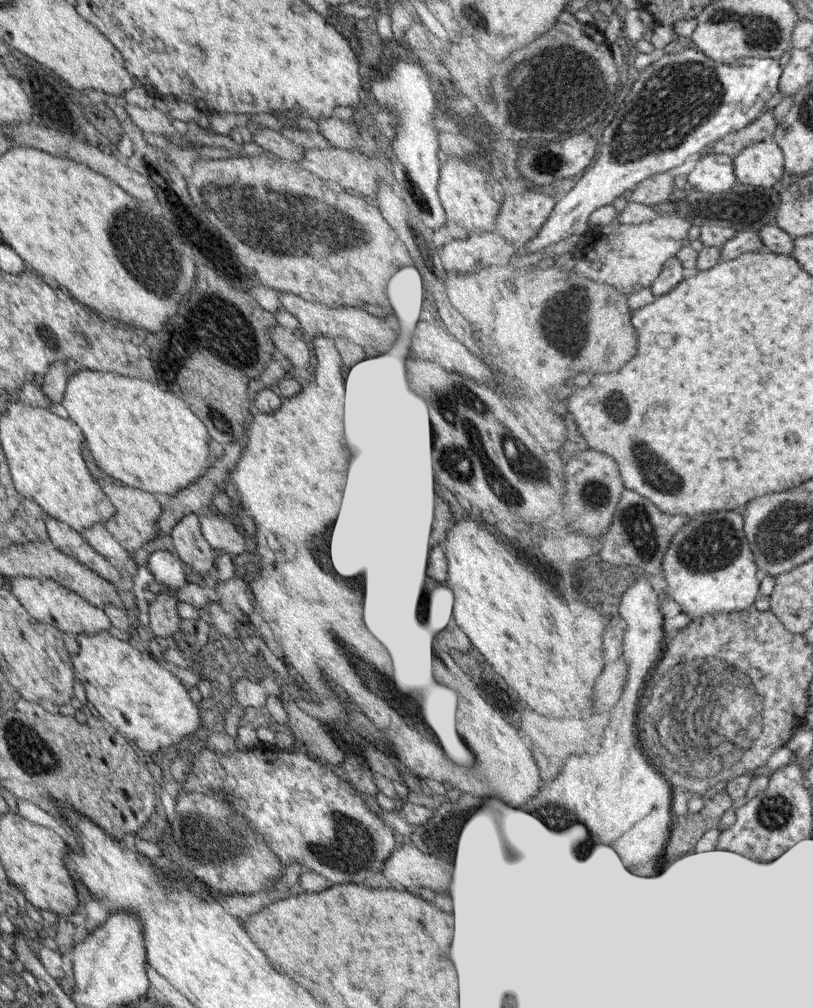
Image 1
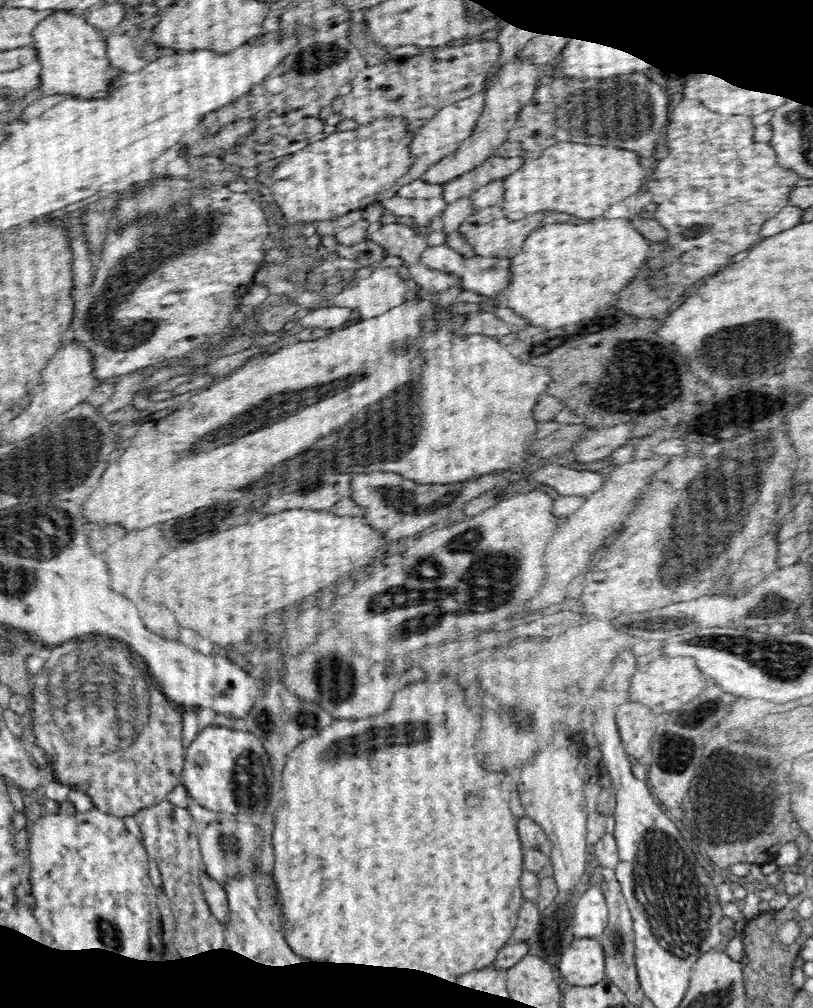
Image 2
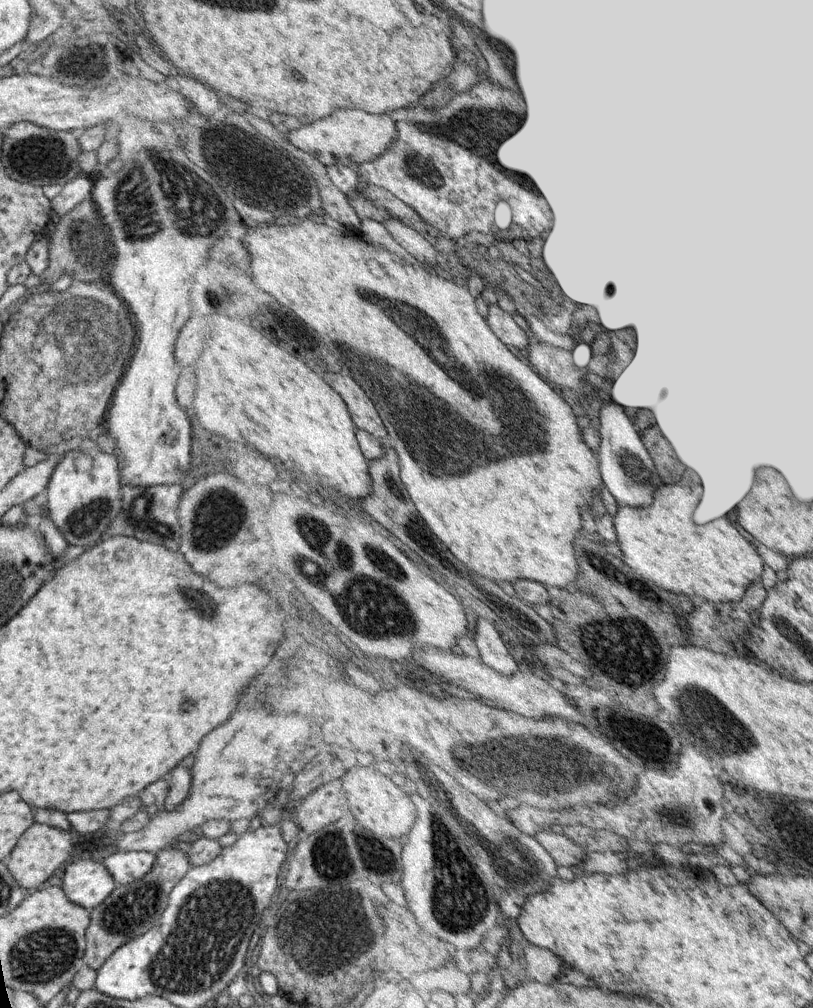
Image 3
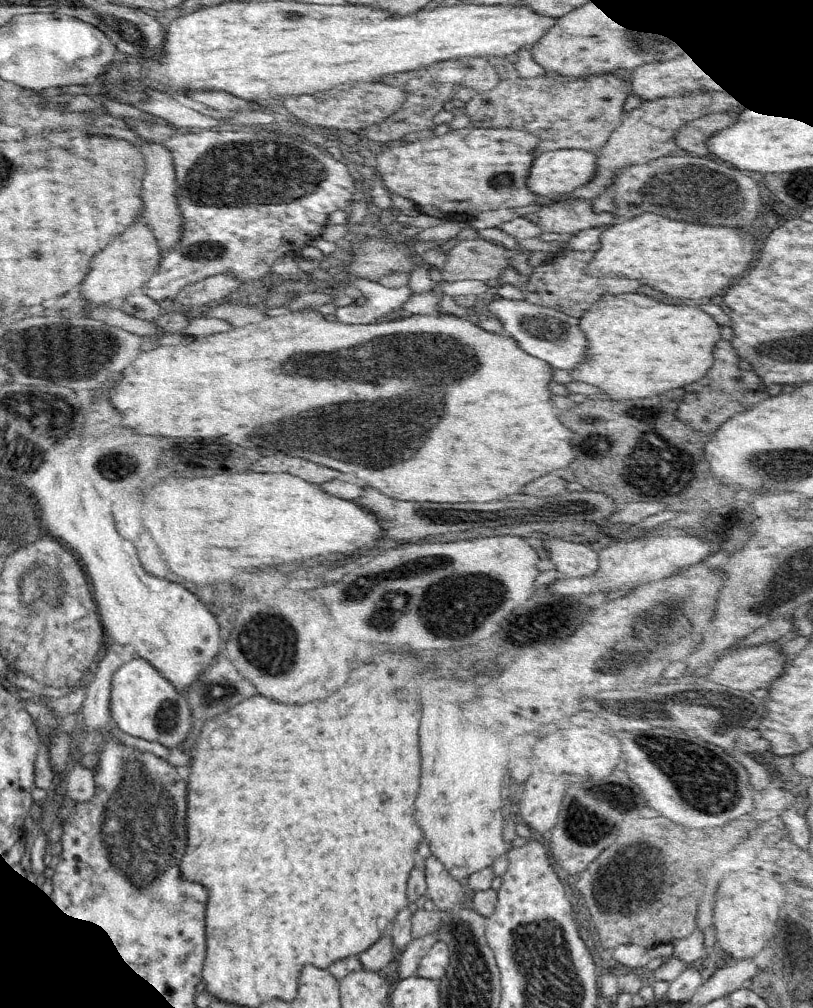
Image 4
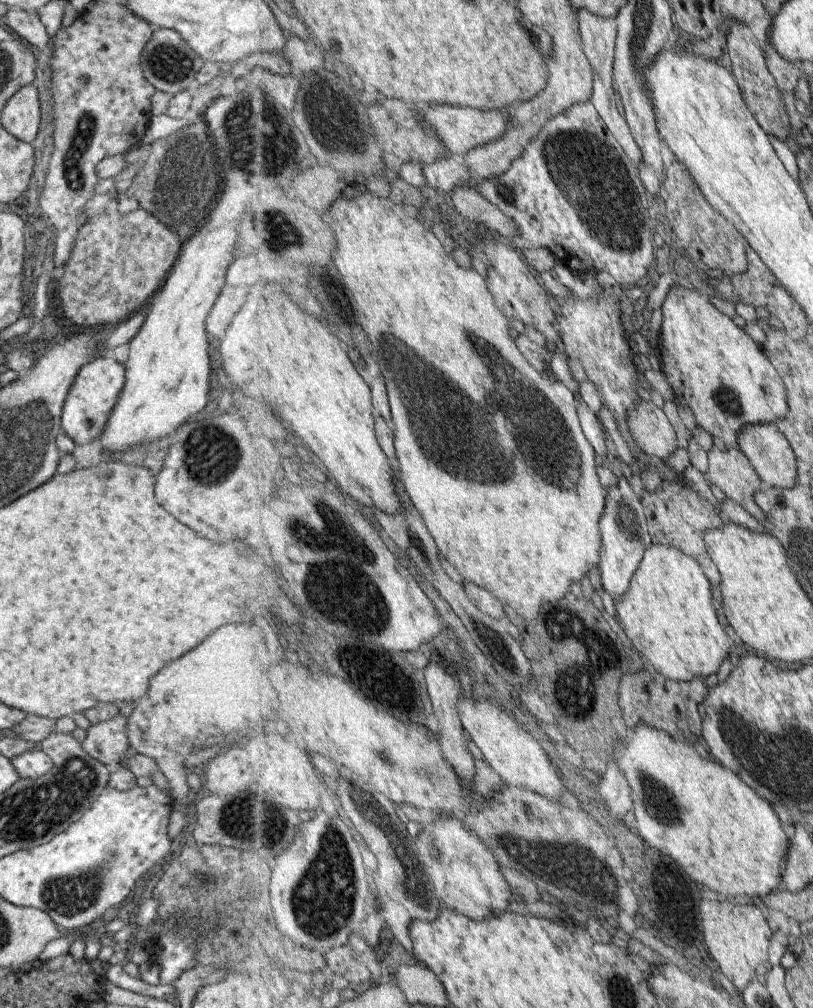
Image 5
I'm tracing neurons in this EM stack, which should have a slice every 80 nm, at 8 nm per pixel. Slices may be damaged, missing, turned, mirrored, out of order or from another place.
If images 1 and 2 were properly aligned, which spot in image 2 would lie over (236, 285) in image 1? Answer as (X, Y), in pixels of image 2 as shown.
(677, 423)

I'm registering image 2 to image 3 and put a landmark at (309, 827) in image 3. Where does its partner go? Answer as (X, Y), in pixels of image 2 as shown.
(642, 755)

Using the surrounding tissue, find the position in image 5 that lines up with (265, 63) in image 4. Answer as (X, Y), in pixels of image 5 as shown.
(699, 142)

